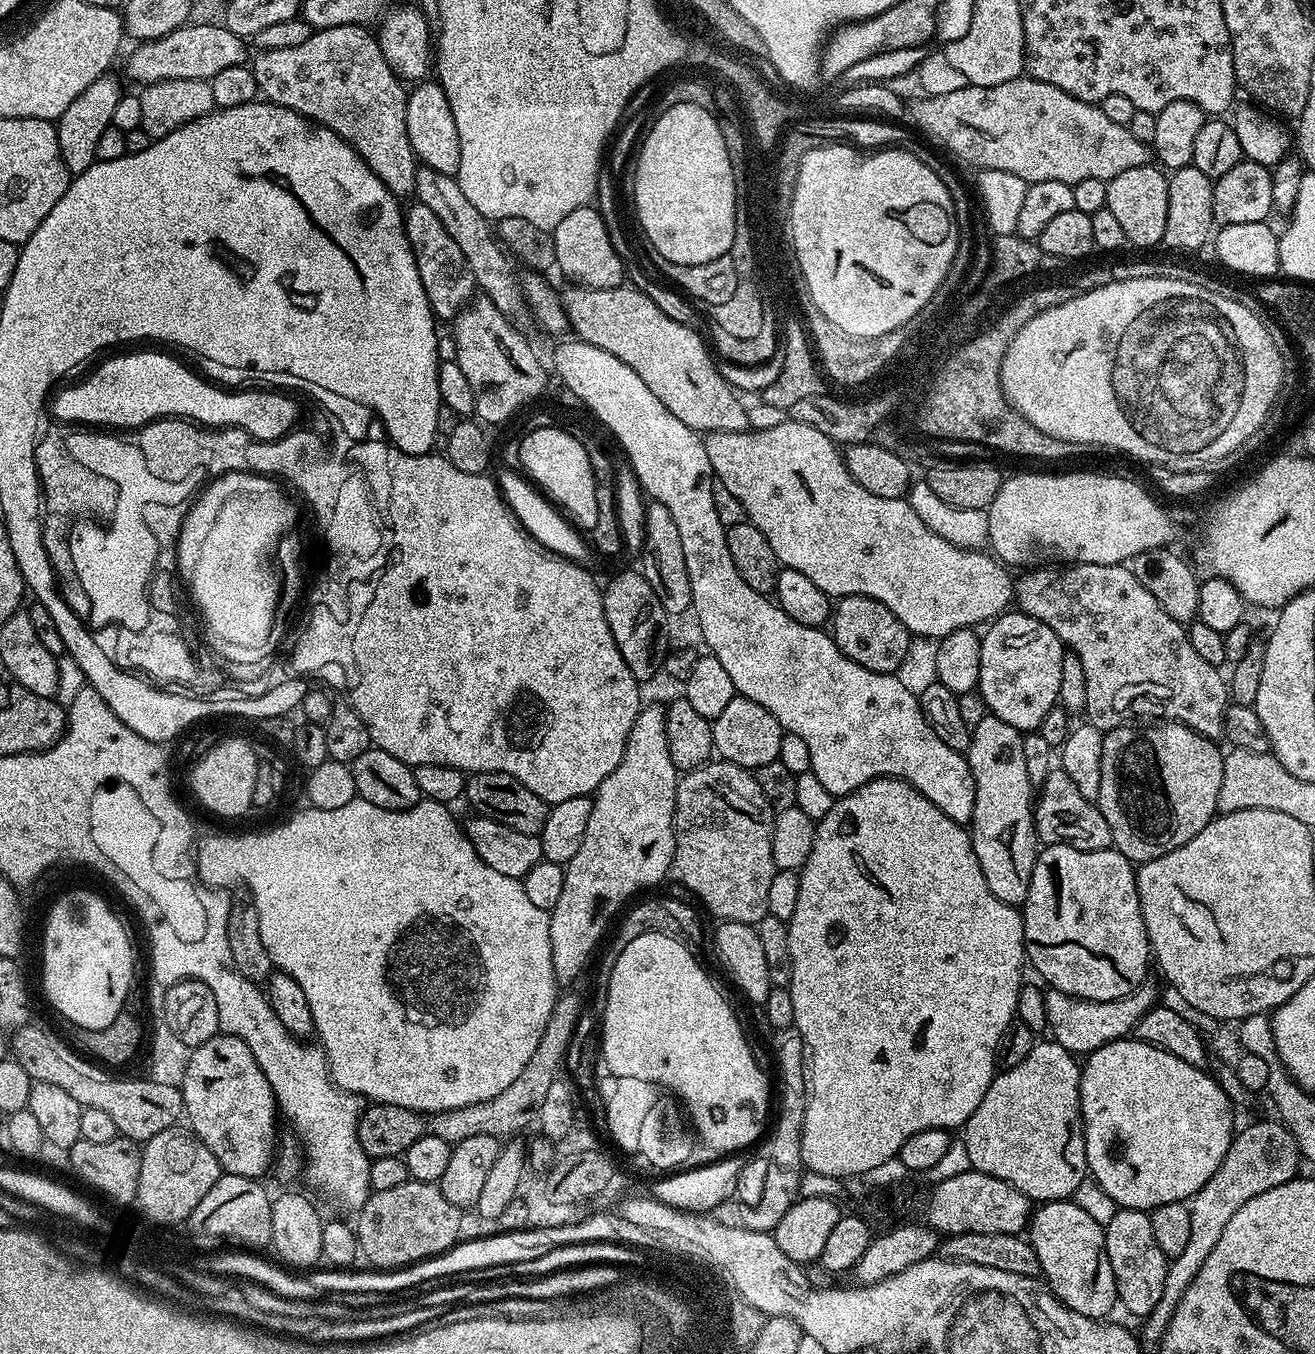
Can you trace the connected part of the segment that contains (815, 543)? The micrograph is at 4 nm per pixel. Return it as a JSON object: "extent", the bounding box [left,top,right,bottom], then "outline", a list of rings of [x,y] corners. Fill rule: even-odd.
{"extent":[703,418,1013,638],"outline":[[[785,418],[778,426],[770,426],[770,430],[765,432],[755,430],[709,432],[703,437],[703,442],[706,446],[706,454],[710,458],[713,477],[720,480],[722,486],[726,486],[726,490],[730,490],[730,494],[734,494],[734,498],[738,498],[738,502],[742,502],[742,506],[748,515],[747,523],[753,524],[755,528],[762,530],[762,534],[766,534],[766,542],[770,542],[770,547],[774,549],[776,559],[780,561],[783,567],[798,570],[798,574],[806,574],[806,578],[810,578],[810,582],[814,582],[814,586],[818,586],[818,590],[822,590],[829,598],[839,598],[841,596],[874,598],[885,604],[898,618],[898,622],[902,622],[902,626],[906,626],[909,633],[916,638],[939,638],[959,628],[980,626],[980,623],[983,625],[985,622],[995,620],[1013,603],[1013,577],[1008,577],[1009,569],[997,560],[995,555],[984,550],[958,548],[950,542],[946,542],[944,538],[934,534],[934,530],[930,530],[930,526],[926,526],[926,522],[922,522],[922,518],[918,518],[918,514],[914,514],[914,510],[908,504],[907,499],[878,498],[874,494],[870,494],[870,490],[858,486],[858,482],[854,482],[854,478],[844,464],[838,444],[822,434],[821,431],[814,429],[813,426],[803,425],[802,422]]]}

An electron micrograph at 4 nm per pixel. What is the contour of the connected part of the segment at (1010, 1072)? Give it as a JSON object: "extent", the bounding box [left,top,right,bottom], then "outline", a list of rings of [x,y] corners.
{"extent":[962,1038,1089,1202],"outline":[[[1045,1038],[1045,1040],[1041,1039],[1032,1047],[1030,1054],[1026,1054],[1026,1058],[1022,1058],[1022,1062],[1018,1062],[1018,1066],[997,1071],[986,1090],[986,1098],[982,1098],[982,1102],[978,1102],[978,1110],[974,1110],[974,1114],[970,1114],[968,1121],[962,1125],[962,1139],[966,1146],[966,1154],[970,1154],[970,1162],[975,1171],[990,1174],[994,1178],[1002,1178],[1002,1182],[1010,1182],[1010,1186],[1014,1186],[1014,1190],[1022,1190],[1022,1194],[1026,1194],[1029,1200],[1033,1202],[1066,1200],[1075,1197],[1078,1186],[1089,1175],[1088,1163],[1086,1162],[1086,1146],[1084,1145],[1084,1123],[1082,1122],[1082,1110],[1080,1109],[1081,1065],[1078,1060],[1076,1064],[1076,1060],[1077,1057],[1073,1053],[1067,1052],[1055,1040]]]}

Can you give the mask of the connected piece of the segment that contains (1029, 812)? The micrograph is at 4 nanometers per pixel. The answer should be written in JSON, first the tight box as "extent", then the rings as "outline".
{"extent":[966,714,1038,906],"outline":[[[991,714],[972,729],[972,741],[966,753],[970,770],[974,774],[974,814],[970,821],[970,835],[978,866],[982,866],[982,878],[990,886],[990,894],[1013,906],[1023,905],[1030,890],[1030,878],[1034,874],[1038,855],[1036,817],[1034,815],[1034,784],[1028,777],[1028,756],[1024,753],[1025,737],[1002,718]]]}

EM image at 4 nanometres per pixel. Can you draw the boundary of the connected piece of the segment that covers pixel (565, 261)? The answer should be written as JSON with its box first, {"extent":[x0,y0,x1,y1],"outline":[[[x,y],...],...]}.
{"extent":[552,206,625,290],"outline":[[[585,206],[566,214],[566,218],[558,222],[552,237],[556,251],[556,268],[568,279],[568,282],[594,290],[619,288],[625,283],[625,261],[615,250],[610,234],[607,233],[606,223],[595,207]]]}

